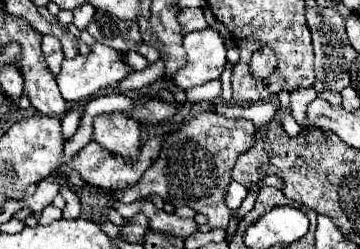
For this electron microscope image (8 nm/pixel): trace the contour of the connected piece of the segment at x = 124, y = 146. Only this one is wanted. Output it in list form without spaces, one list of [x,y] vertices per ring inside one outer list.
[[[120,112],[94,118],[94,140],[114,156],[134,164],[140,154],[140,124]]]

